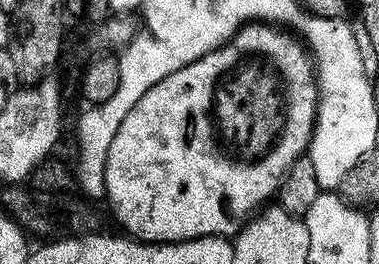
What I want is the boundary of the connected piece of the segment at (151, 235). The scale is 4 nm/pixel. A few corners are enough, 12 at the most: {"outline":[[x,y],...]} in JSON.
{"outline":[[258,20],[153,84],[103,194],[235,236],[308,153],[312,55]]}

